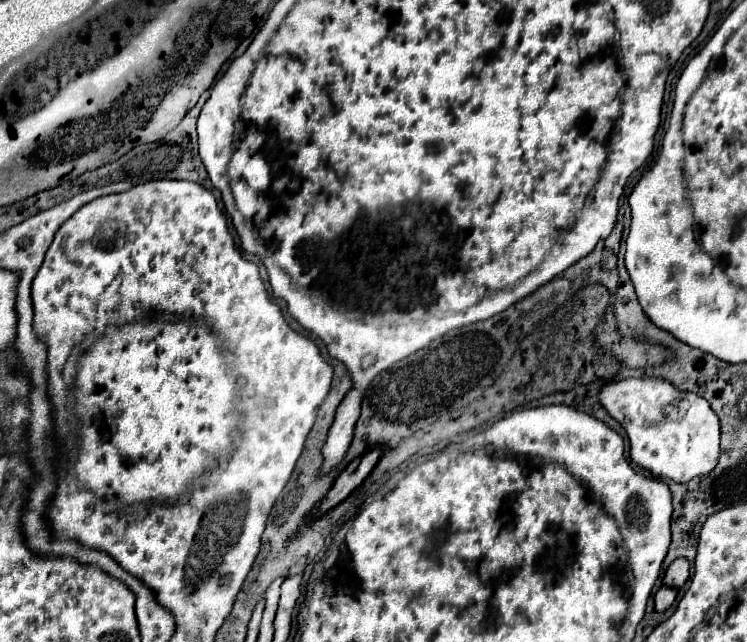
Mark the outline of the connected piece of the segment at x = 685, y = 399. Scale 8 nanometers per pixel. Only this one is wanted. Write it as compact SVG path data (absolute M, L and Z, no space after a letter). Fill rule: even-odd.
M624 378L604 384L598 400L626 430L630 458L640 468L674 482L690 482L716 468L720 422L702 396L682 392L664 378Z

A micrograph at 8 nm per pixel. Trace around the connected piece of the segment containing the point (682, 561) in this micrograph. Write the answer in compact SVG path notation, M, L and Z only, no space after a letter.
M678 558L666 570L664 584L666 586L674 586L674 588L680 588L688 580L688 576L690 576L690 562L686 558Z

